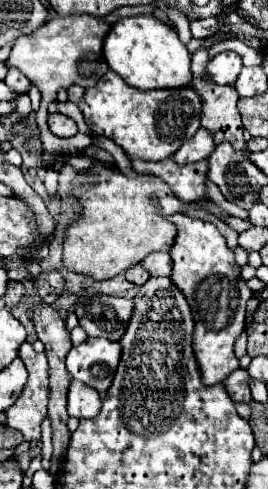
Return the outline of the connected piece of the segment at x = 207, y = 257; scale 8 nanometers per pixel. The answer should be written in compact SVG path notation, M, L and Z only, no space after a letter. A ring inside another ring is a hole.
M180 213L168 215L166 219L176 225L174 247L168 251L174 263L170 279L186 295L194 315L192 347L200 367L202 383L216 385L240 369L240 361L234 355L234 341L244 329L246 301L252 297L252 291L242 279L240 267L234 261L234 253L226 247L226 241L216 225Z

